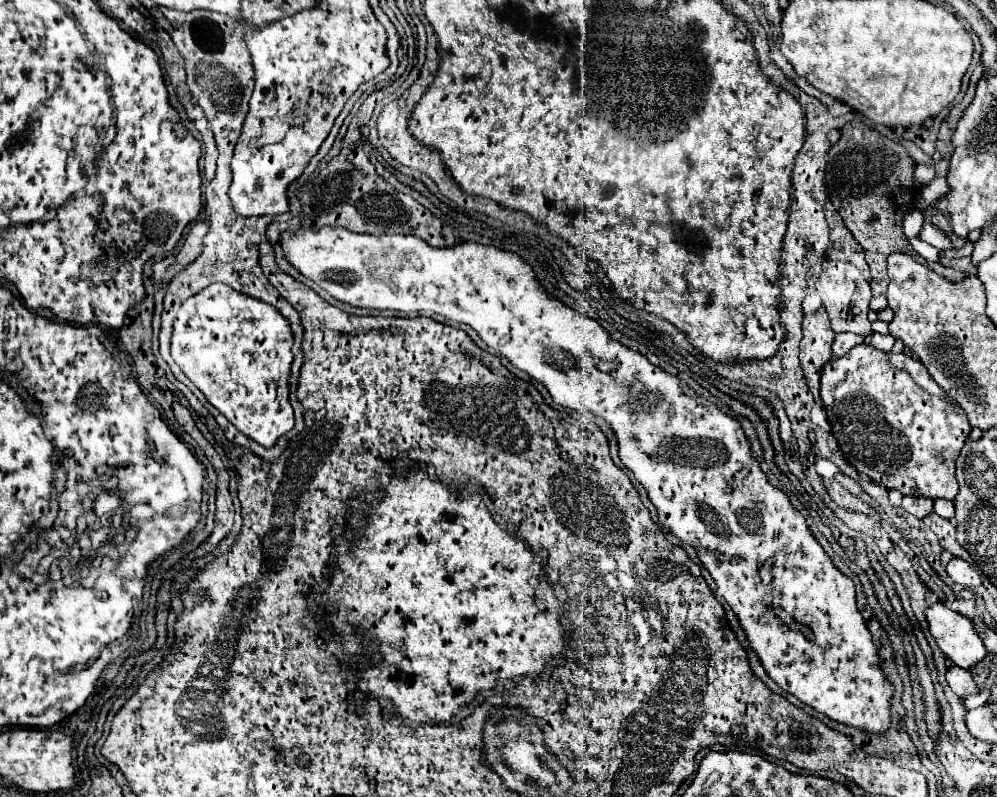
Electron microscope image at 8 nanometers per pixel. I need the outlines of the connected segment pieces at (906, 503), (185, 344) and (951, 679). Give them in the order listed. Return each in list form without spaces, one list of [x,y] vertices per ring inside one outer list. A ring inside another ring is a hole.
[[[904,497],[902,499],[902,509],[918,519],[924,519],[926,515],[932,513],[932,499],[924,497]]]
[[[214,283],[178,309],[170,351],[184,375],[240,433],[270,449],[294,427],[288,397],[292,343],[290,323],[274,305]]]
[[[950,665],[950,667],[948,667],[948,671],[946,671],[946,683],[948,683],[948,687],[950,687],[958,697],[978,693],[978,691],[976,691],[976,683],[972,681],[970,671],[960,669],[960,667],[956,667],[956,665]]]

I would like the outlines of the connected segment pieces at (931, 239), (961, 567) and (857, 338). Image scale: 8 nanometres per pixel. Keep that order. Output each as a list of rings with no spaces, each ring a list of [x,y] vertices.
[[[924,221],[922,231],[920,231],[918,239],[922,239],[922,241],[930,243],[930,245],[932,245],[932,247],[936,247],[938,251],[942,251],[942,249],[950,249],[950,237],[946,235],[946,231],[942,231],[940,227],[932,225],[930,221]]]
[[[952,557],[950,559],[950,563],[946,565],[946,573],[950,575],[950,579],[954,581],[954,583],[958,583],[958,585],[962,585],[962,587],[966,587],[966,589],[974,589],[974,587],[978,587],[980,585],[980,577],[978,577],[978,573],[972,569],[972,565],[968,565],[964,559],[960,559],[960,557]]]
[[[840,333],[834,337],[834,343],[832,343],[832,355],[834,357],[842,357],[846,355],[854,345],[858,343],[864,343],[864,337],[862,335],[852,335],[852,333]]]

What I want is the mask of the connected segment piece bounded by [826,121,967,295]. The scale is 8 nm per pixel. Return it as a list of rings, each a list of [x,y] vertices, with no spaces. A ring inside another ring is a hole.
[[[852,121],[842,127],[842,137],[836,145],[828,151],[828,165],[826,165],[826,187],[828,195],[834,201],[834,207],[838,207],[838,213],[844,221],[844,225],[852,231],[856,241],[862,245],[866,253],[866,261],[870,265],[870,287],[872,295],[884,295],[888,287],[886,279],[886,259],[890,253],[908,253],[921,264],[928,266],[945,279],[955,282],[967,277],[967,274],[958,272],[950,267],[943,267],[937,262],[927,262],[914,249],[910,247],[900,223],[908,209],[914,207],[914,185],[912,185],[912,173],[914,173],[914,161],[906,153],[906,149],[888,139],[882,137],[878,131],[870,129],[864,123]]]

